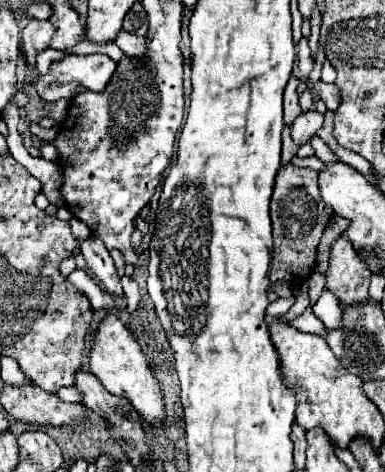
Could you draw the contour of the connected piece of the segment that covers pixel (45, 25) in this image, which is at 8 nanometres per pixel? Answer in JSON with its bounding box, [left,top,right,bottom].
[22,21,54,69]

